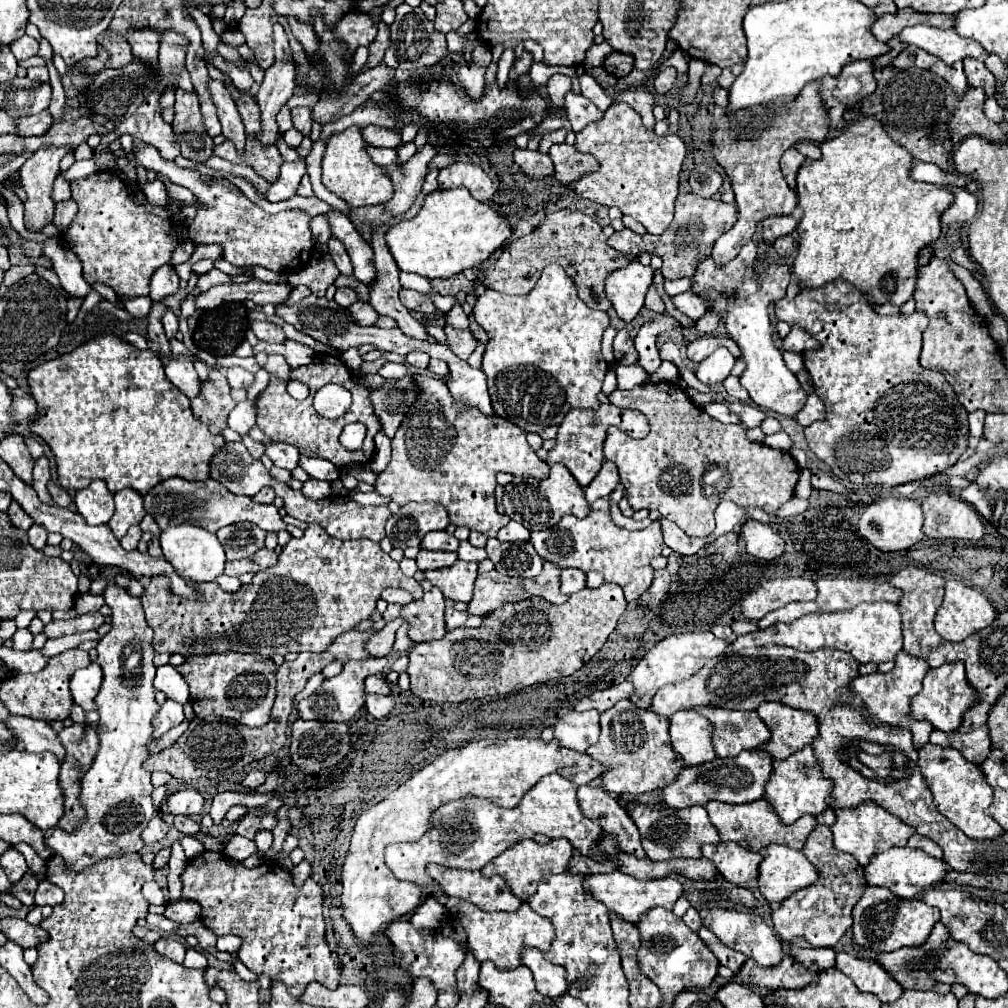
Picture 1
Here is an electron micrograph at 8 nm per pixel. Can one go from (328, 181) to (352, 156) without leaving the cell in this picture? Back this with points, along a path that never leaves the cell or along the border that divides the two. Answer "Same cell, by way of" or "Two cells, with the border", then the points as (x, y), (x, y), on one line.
Same cell, by way of (326, 179), (342, 161)

